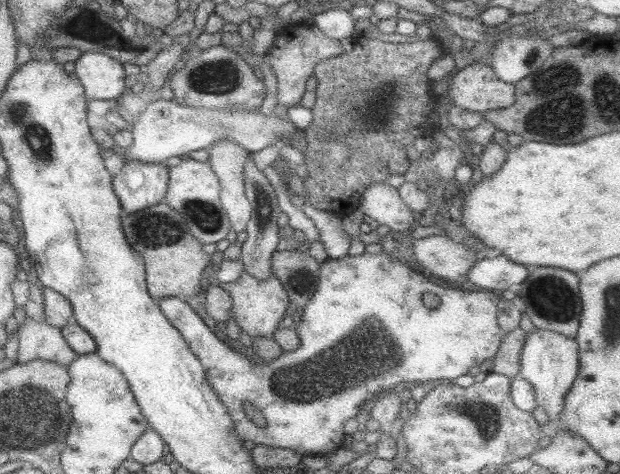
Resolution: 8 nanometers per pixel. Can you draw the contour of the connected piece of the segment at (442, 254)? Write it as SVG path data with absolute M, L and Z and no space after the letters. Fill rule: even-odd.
M432 235L412 240L415 259L429 275L466 282L470 269L478 263L477 251L444 235Z

